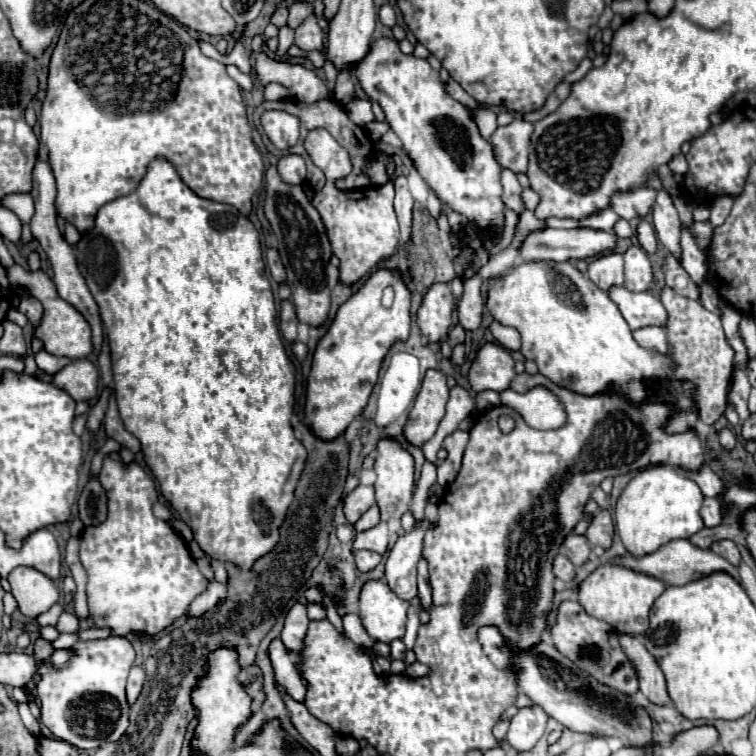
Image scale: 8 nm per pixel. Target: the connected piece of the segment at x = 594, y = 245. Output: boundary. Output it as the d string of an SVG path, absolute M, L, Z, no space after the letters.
M536 229L522 241L524 261L586 259L616 245L616 235L594 229Z

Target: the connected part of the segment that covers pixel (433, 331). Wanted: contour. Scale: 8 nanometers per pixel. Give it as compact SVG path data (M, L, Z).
M434 283L418 309L418 327L428 341L444 341L452 325L454 295L448 283Z

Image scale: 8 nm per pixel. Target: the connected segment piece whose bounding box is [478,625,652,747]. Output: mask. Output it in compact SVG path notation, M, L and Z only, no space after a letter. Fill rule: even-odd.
M484 625L478 631L478 641L482 651L490 657L490 661L498 669L504 669L504 671L512 669L512 673L518 679L516 681L518 689L526 693L536 705L540 705L550 717L560 721L564 727L578 733L618 737L638 747L652 743L652 727L650 727L650 717L646 709L640 705L634 705L626 693L610 689L598 683L596 679L590 681L590 675L578 669L576 665L572 665L572 661L566 659L556 647L544 641L532 645L530 649L508 647L506 637L502 637L496 625ZM572 667L574 667L574 675L572 675Z

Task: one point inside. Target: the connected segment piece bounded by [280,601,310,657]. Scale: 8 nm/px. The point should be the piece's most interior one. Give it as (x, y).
(295, 625)

